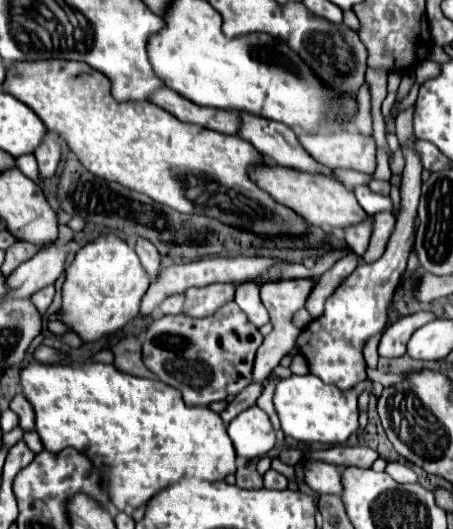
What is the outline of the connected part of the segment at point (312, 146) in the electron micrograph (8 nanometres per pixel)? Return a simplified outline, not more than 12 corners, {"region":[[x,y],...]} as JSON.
{"region":[[358,132],[300,134],[316,162],[372,174],[374,138]]}

